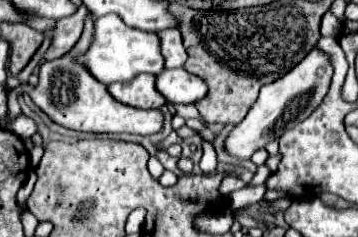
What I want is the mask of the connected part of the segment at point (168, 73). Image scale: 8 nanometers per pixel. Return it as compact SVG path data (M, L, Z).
M165 70L155 86L173 104L195 104L207 96L207 84L187 70Z

